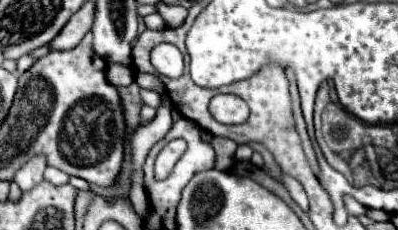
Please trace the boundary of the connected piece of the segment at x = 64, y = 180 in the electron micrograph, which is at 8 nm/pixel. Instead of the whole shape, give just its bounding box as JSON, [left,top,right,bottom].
[44,168,70,185]

